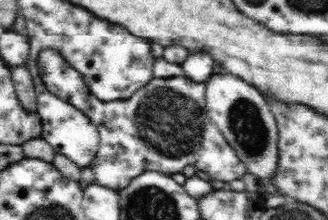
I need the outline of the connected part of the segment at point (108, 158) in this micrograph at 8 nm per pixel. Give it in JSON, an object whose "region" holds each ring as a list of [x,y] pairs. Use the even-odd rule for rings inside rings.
{"region":[[[43,50],[38,55],[38,68],[42,80],[51,94],[79,109],[97,126],[100,143],[96,156],[89,167],[96,177],[96,183],[103,187],[120,190],[127,187],[134,177],[145,173],[145,171],[157,171],[170,176],[174,173],[181,173],[187,165],[195,165],[199,171],[207,173],[211,180],[223,181],[227,184],[235,179],[242,179],[247,172],[246,164],[238,158],[234,148],[227,143],[222,131],[207,114],[204,83],[195,82],[185,75],[167,79],[153,78],[149,85],[140,88],[135,95],[129,96],[128,99],[104,103],[90,93],[90,89],[83,82],[83,76],[65,62],[63,56],[59,56],[57,52]],[[155,87],[161,91],[161,97],[159,97],[161,101],[151,99],[151,93]]]}

